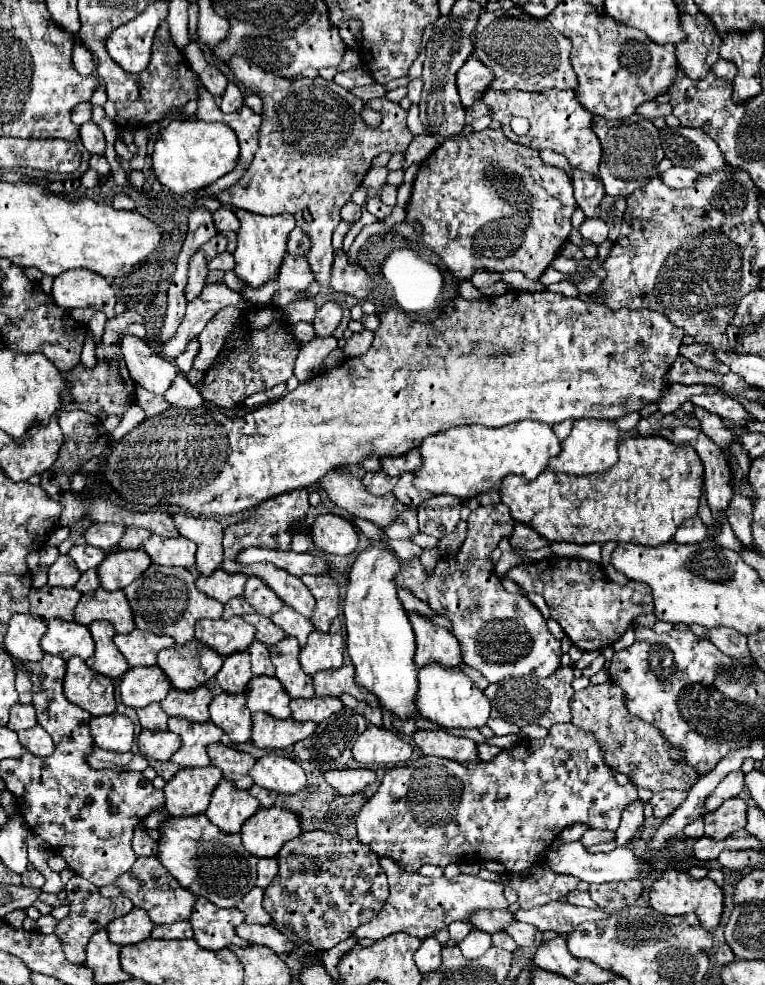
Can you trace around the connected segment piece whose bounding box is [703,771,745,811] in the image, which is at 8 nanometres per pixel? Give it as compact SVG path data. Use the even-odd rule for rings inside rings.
M737 771L737 773L729 773L717 787L715 791L711 791L711 795L707 795L703 807L705 811L715 811L725 799L731 799L731 797L737 797L741 791L743 791L743 773Z

